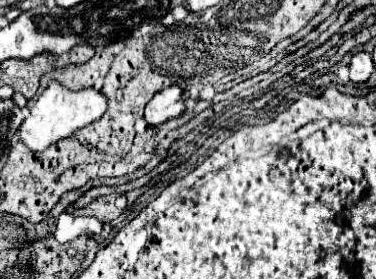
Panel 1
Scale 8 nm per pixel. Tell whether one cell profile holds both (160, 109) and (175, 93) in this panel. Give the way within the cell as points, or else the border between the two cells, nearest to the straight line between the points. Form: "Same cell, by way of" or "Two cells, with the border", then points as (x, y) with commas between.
Same cell, by way of (166, 102)

